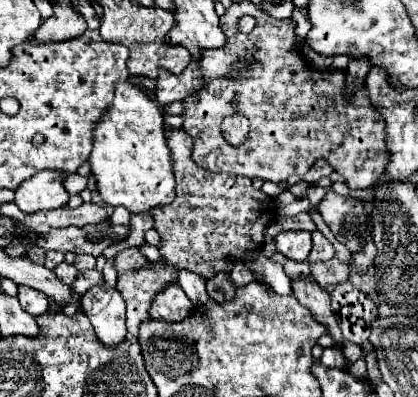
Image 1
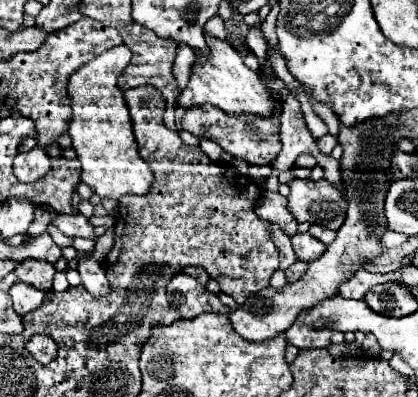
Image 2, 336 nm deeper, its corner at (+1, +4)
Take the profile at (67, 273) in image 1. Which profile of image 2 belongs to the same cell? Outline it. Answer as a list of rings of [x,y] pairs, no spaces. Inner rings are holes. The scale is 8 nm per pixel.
[[[36,259],[22,261],[16,267],[18,281],[34,285],[34,287],[38,287],[42,291],[50,291],[52,289],[54,273],[56,273],[56,269],[54,269],[52,263],[48,263],[48,261],[36,261]]]

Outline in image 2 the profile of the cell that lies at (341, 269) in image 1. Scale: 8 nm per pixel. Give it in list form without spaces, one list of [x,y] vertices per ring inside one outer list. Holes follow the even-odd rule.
[[[296,261],[296,263],[286,271],[286,279],[292,283],[292,281],[300,279],[300,277],[306,273],[306,269],[308,269],[308,263],[304,263],[304,261]]]

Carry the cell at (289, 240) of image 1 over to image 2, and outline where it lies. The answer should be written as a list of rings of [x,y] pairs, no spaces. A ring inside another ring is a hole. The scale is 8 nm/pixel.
[[[296,233],[292,237],[292,247],[294,247],[298,259],[306,261],[306,263],[318,259],[326,249],[326,245],[322,241],[318,241],[316,237],[312,237],[310,233]]]

